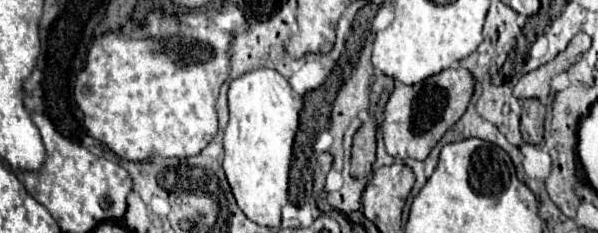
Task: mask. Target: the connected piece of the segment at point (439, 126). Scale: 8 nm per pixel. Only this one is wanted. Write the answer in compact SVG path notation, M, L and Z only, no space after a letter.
M447 68L419 84L397 84L387 106L383 122L385 148L395 158L425 160L437 140L463 116L473 94L473 78L465 68Z

